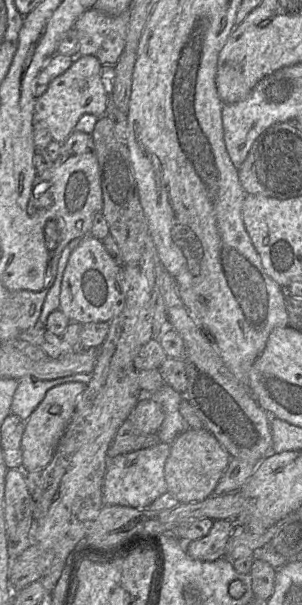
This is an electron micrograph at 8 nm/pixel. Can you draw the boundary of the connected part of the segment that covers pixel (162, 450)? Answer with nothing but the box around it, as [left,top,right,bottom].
[102,441,170,508]

